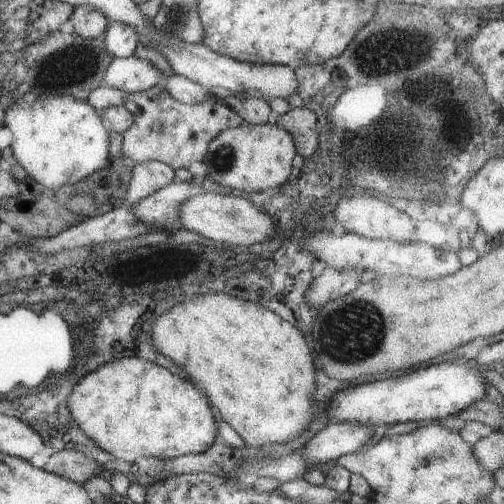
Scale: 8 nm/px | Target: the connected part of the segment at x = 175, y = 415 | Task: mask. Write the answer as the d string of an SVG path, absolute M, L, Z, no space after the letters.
M142 358L112 360L94 372L86 374L70 393L67 407L80 427L104 452L132 464L137 458L172 459L187 454L204 452L219 437L218 414L206 395L190 380L182 380L164 367Z

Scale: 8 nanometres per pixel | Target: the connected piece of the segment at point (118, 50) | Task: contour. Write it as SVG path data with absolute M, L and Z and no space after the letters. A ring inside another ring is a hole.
M115 22L107 27L103 35L106 50L115 57L132 56L138 48L139 32L129 24Z

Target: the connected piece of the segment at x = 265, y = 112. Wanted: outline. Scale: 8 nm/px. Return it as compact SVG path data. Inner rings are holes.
M224 94L222 101L243 118L244 122L251 125L263 125L270 122L274 116L274 103L263 98L247 97L246 100L239 100L232 94Z

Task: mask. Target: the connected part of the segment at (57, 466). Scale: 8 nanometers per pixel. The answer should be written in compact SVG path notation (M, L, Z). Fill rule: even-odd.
M64 449L51 455L42 469L72 482L84 484L89 478L98 475L103 468L81 452Z

